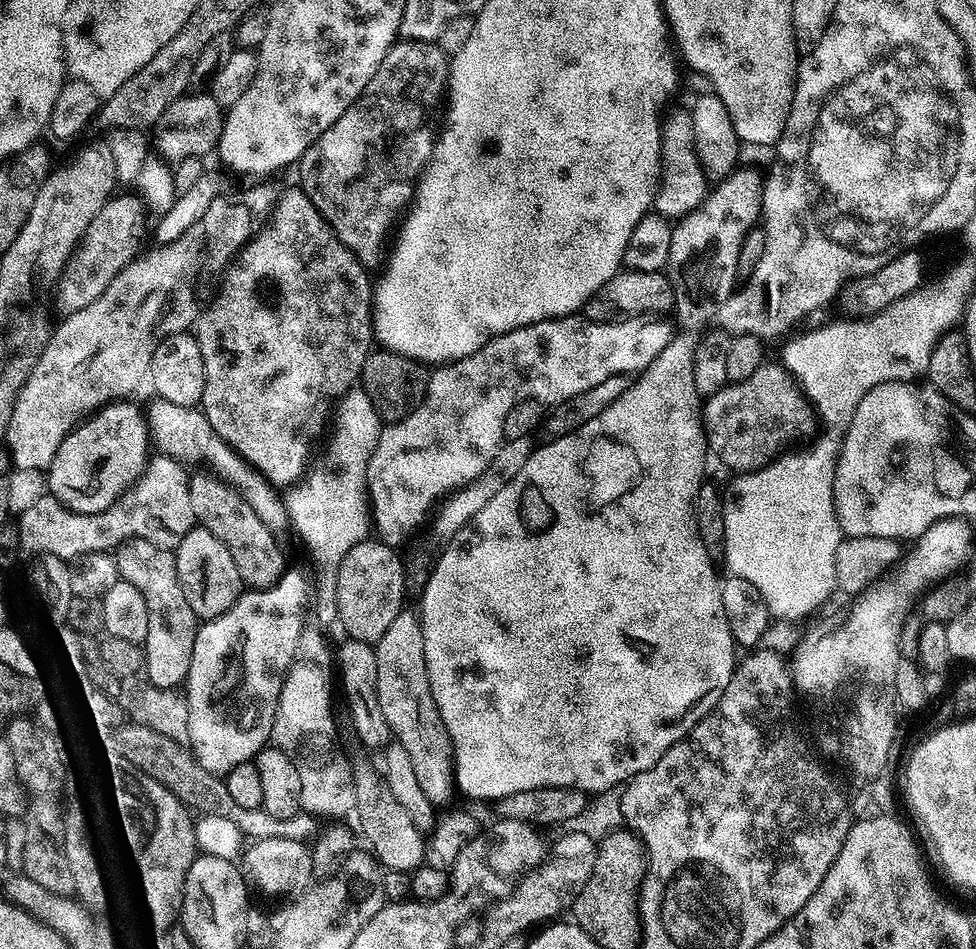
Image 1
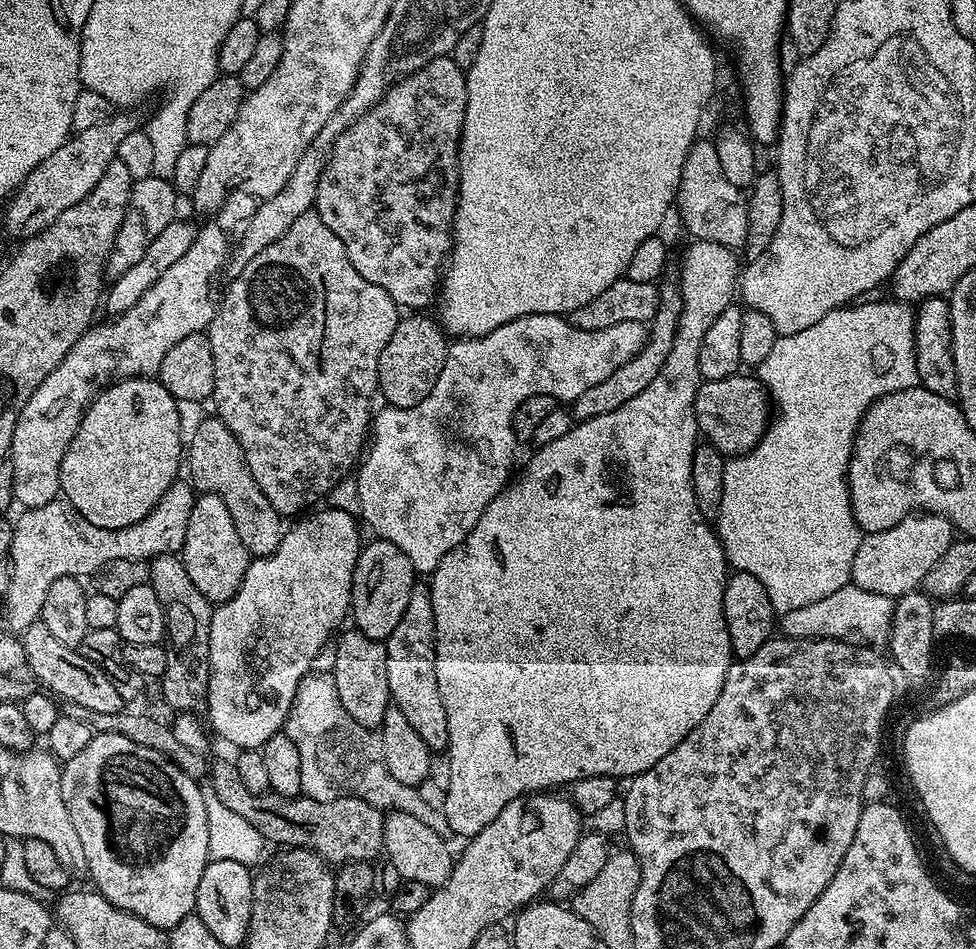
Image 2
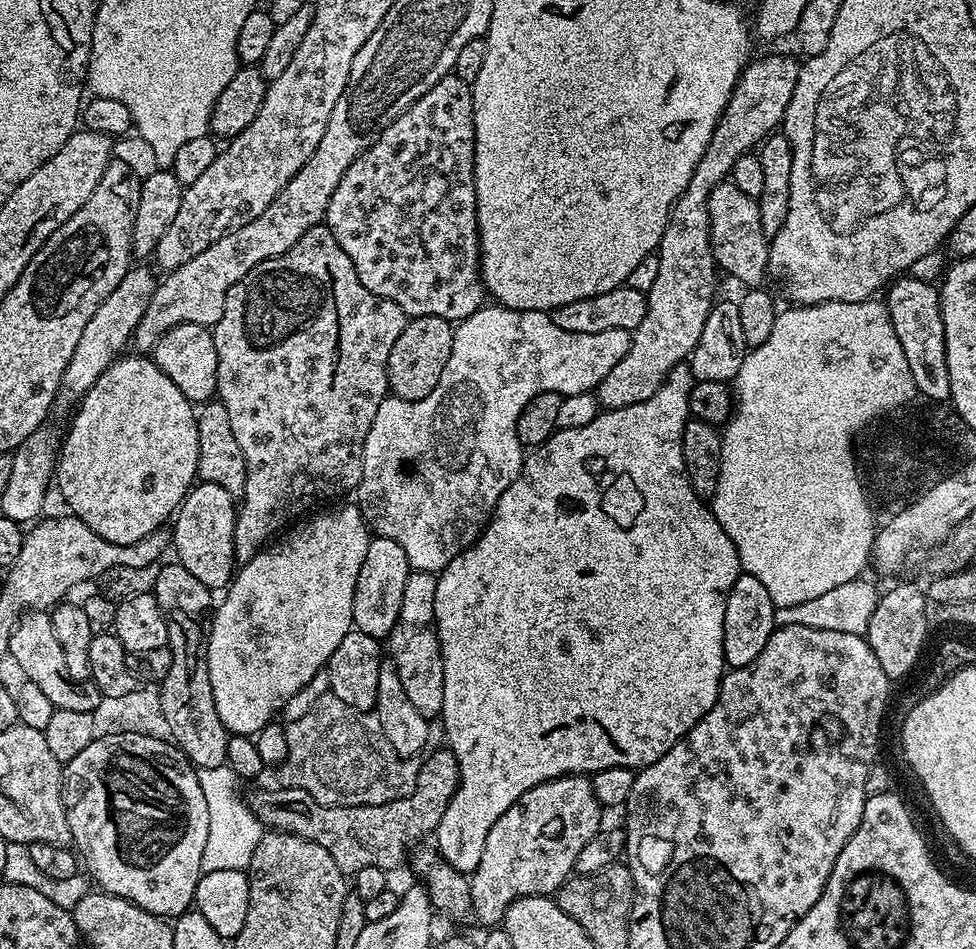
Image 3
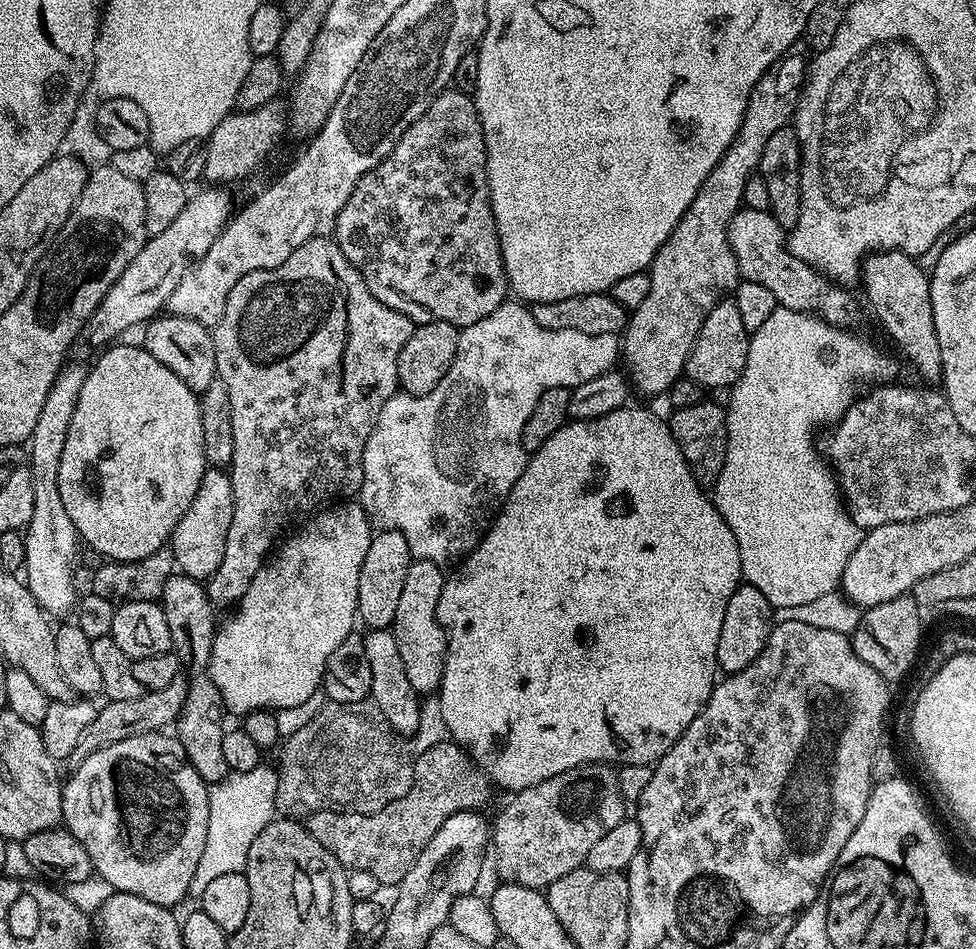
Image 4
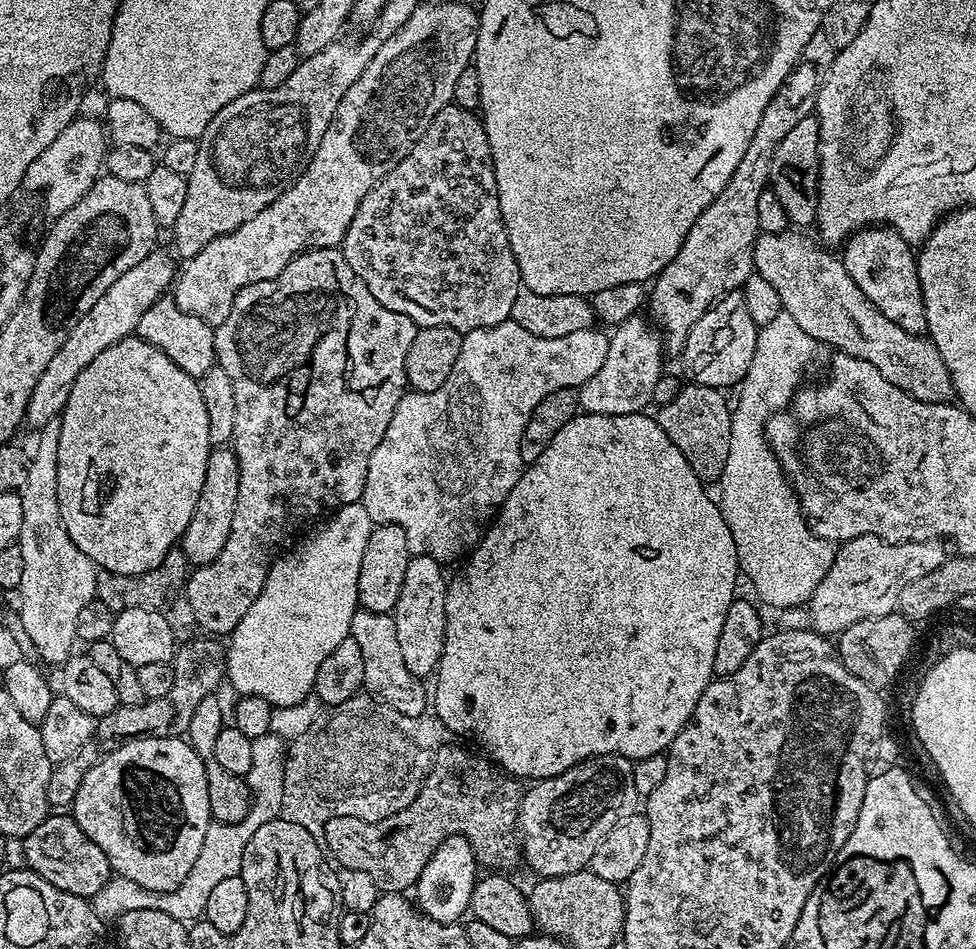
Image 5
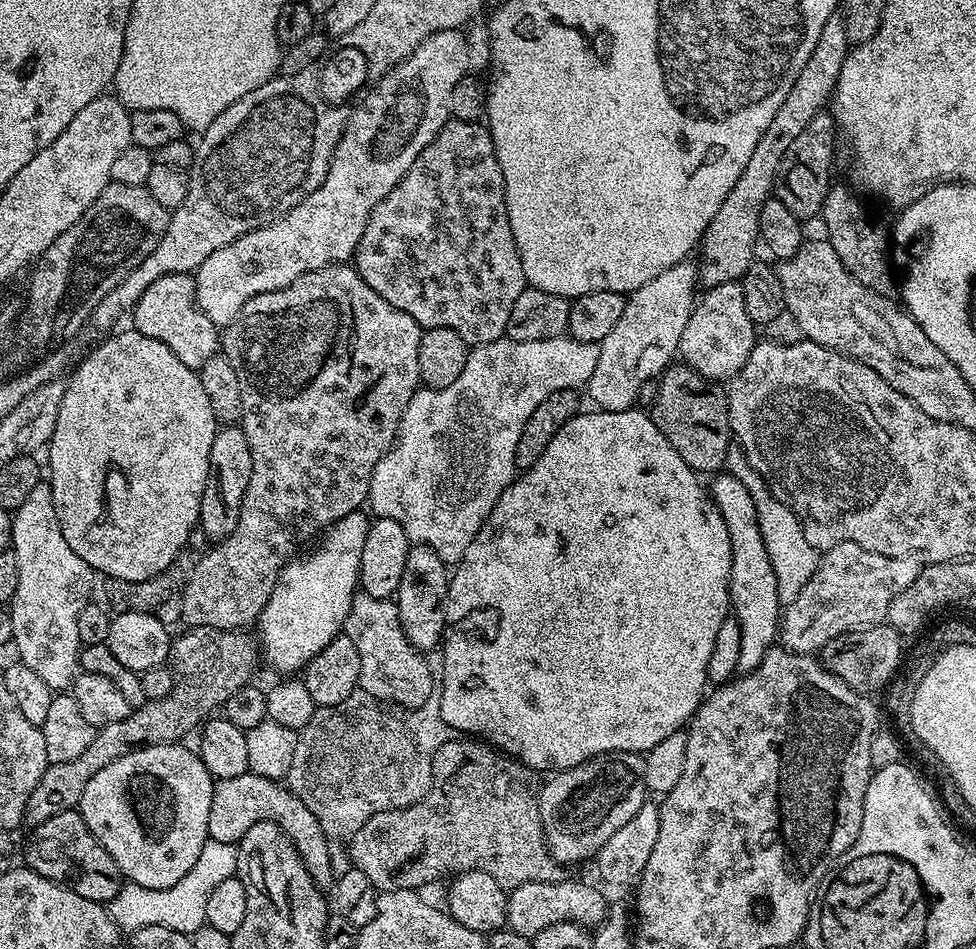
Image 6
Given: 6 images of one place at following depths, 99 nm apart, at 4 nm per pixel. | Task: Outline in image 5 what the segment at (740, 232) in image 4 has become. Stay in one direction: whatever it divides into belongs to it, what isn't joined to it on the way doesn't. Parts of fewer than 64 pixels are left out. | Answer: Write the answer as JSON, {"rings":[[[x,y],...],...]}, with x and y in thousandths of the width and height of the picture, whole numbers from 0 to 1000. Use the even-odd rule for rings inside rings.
{"rings":[[[816,242],[806,244],[779,244],[775,250],[775,258],[770,260],[770,281],[774,290],[785,293],[789,301],[801,314],[803,329],[830,352],[841,364],[849,362],[857,367],[858,372],[874,375],[880,379],[891,381],[891,386],[899,388],[916,407],[920,407],[928,415],[941,419],[947,424],[966,426],[976,420],[975,399],[969,390],[969,381],[965,381],[965,373],[961,373],[958,362],[950,353],[936,354],[924,348],[922,344],[916,344],[908,331],[904,331],[883,306],[871,293],[864,273],[860,269],[851,270],[847,260],[841,259],[835,252],[827,253],[827,248]]]}

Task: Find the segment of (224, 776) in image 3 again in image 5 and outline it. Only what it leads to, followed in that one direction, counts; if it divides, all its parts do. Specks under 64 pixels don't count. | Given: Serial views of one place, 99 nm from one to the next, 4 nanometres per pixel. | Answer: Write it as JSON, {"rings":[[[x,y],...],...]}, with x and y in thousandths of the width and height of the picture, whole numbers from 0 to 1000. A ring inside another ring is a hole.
{"rings":[[[278,770],[268,778],[258,781],[260,800],[256,802],[256,811],[252,819],[256,836],[254,856],[242,868],[214,867],[211,881],[207,883],[207,896],[203,896],[203,904],[199,904],[199,913],[195,913],[195,921],[191,921],[186,934],[177,936],[175,940],[149,940],[129,925],[116,922],[107,930],[105,938],[100,938],[100,942],[93,945],[95,965],[109,972],[133,959],[166,959],[166,963],[174,963],[179,969],[185,972],[196,972],[208,966],[215,938],[223,929],[227,929],[227,925],[240,925],[246,922],[248,900],[252,900],[252,887],[256,887],[260,875],[264,875],[264,870],[288,859],[291,850],[289,845],[291,804],[295,793],[293,780],[283,774],[282,770]]]}

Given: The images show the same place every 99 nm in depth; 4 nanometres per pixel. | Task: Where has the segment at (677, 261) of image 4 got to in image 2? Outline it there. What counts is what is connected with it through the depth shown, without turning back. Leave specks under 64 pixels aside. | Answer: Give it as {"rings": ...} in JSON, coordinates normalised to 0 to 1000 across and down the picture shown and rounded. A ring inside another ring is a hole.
{"rings":[[[692,298],[679,300],[676,303],[674,327],[663,347],[658,369],[654,373],[650,373],[650,377],[645,377],[645,381],[641,381],[641,386],[629,390],[629,394],[625,394],[625,398],[613,403],[613,407],[605,407],[605,411],[600,411],[600,415],[596,415],[592,420],[585,423],[584,433],[587,444],[593,445],[613,440],[616,436],[625,436],[625,432],[633,432],[633,428],[645,424],[645,419],[658,415],[658,411],[662,411],[662,407],[666,407],[666,403],[670,403],[674,390],[678,390],[678,381],[682,381],[689,368],[698,327],[699,314],[696,302]]]}

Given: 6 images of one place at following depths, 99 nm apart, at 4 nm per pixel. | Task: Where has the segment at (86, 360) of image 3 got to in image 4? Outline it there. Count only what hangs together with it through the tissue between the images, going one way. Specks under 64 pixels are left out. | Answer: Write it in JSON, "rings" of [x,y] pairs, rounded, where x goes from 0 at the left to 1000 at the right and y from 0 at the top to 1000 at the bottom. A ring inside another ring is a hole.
{"rings":[[[82,384],[75,388],[67,387],[61,392],[51,407],[51,415],[43,428],[43,436],[39,436],[33,459],[27,466],[32,512],[35,515],[35,538],[25,557],[25,612],[37,635],[50,648],[64,647],[78,634],[76,594],[82,571],[78,555],[75,554],[63,522],[59,521],[59,493],[63,491],[64,470],[68,470],[68,457],[72,453],[72,440],[76,440],[76,428],[80,428],[80,415],[89,393],[90,388]]]}

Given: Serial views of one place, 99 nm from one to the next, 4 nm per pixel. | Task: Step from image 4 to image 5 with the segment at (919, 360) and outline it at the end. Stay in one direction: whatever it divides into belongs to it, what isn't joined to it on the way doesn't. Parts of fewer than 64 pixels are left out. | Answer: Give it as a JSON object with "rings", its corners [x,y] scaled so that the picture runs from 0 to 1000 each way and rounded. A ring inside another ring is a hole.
{"rings":[[[890,238],[874,244],[865,254],[863,273],[879,306],[883,306],[883,310],[887,310],[893,321],[908,331],[908,335],[912,335],[916,344],[922,344],[936,354],[950,351],[949,322],[945,314],[935,258],[927,255],[914,240]]]}

